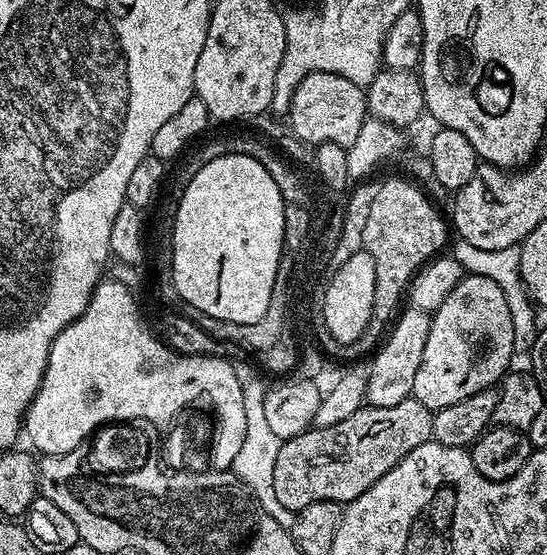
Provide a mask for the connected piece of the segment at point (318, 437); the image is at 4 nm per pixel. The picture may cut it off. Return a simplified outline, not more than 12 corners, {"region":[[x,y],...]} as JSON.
{"region":[[411,396],[285,439],[276,500],[356,500],[434,413]]}

